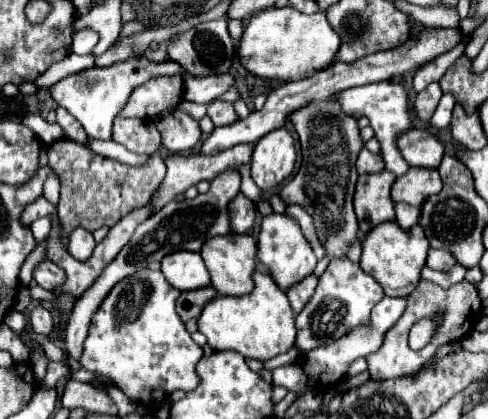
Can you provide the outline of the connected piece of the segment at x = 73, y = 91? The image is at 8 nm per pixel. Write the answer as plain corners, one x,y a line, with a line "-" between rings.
130,58
130,60
116,62
106,68
88,68
78,74
66,76
64,80
52,84
48,88
48,92
50,92
50,98
58,106
66,108
84,126
88,136
100,138
100,140
110,140
112,122
118,116
118,112
126,106
126,100
130,98
132,90
136,86
140,86
142,82
146,82
148,78
162,76
162,74
172,76
172,74
180,74
180,70
182,68
170,60
166,60
162,64
154,64
154,62
148,62
146,58

